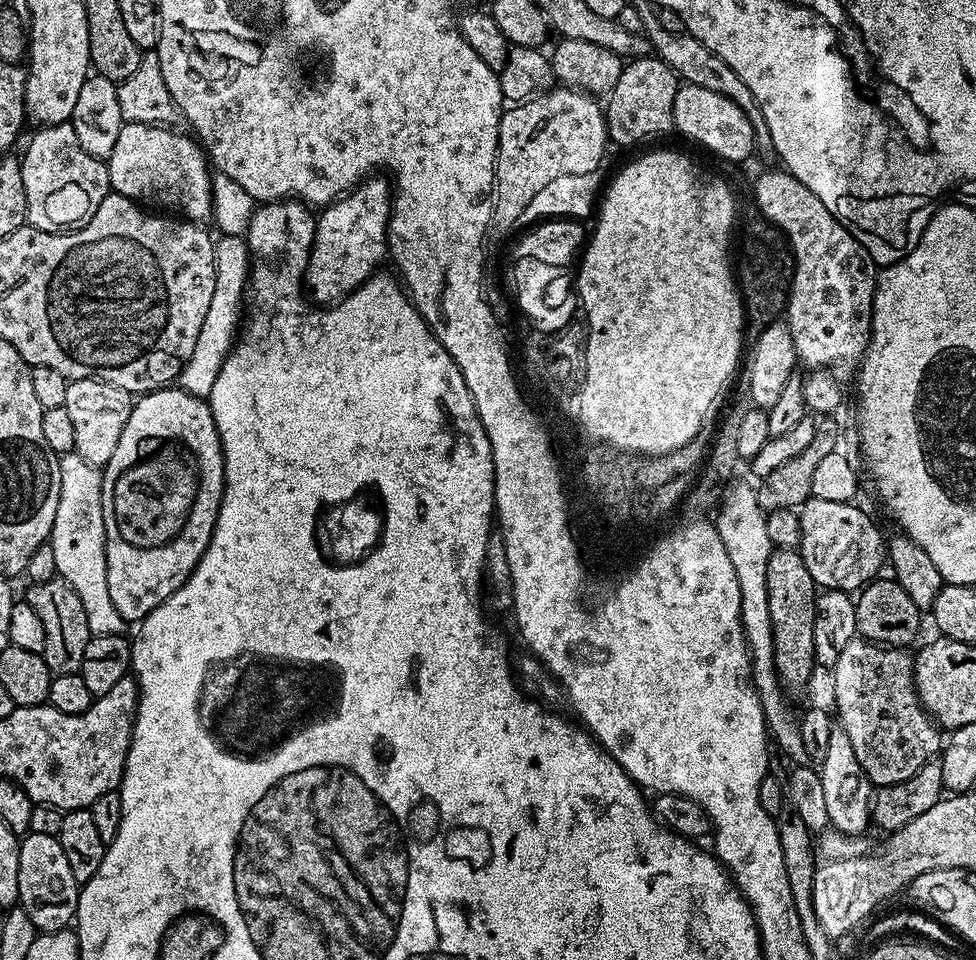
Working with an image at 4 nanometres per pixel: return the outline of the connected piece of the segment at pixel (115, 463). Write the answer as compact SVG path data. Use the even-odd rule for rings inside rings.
M179 386L157 388L154 392L143 393L133 403L130 418L122 430L122 438L118 438L118 446L114 446L114 454L110 454L108 463L102 469L102 518L106 530L106 582L110 585L110 598L118 614L122 614L125 622L139 622L150 614L166 598L170 598L190 578L190 574L198 566L202 554L208 549L210 538L214 534L214 526L218 518L218 510L224 493L224 451L218 438L216 423L207 403L199 396L191 396Z

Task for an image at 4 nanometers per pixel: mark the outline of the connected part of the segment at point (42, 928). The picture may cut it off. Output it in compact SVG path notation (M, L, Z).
M27 833L20 841L18 860L18 882L14 885L18 892L18 904L26 910L27 917L34 923L36 930L41 932L56 932L64 927L69 927L75 919L77 898L80 885L71 873L67 864L66 854L62 851L60 839L48 834Z

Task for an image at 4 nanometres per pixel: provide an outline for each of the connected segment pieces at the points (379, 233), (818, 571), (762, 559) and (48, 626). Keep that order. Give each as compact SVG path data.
M373 174L339 200L332 201L321 211L324 213L319 213L308 269L304 272L307 295L317 305L331 306L343 300L349 292L363 289L372 271L379 266L380 259L385 259L393 195L389 177Z
M811 495L805 504L798 509L800 518L800 546L799 553L806 562L806 570L810 570L810 578L814 578L817 589L842 590L849 594L856 594L865 586L872 583L881 575L880 567L886 564L886 536L880 533L880 528L852 502L830 502Z
M729 483L725 488L724 497L721 498L718 511L714 516L714 523L722 538L722 543L726 546L726 554L730 554L734 574L738 574L738 590L742 590L740 617L752 662L752 682L756 686L757 694L760 695L760 705L764 707L764 718L775 743L776 740L780 743L781 750L794 760L792 762L797 765L807 765L809 758L802 746L802 734L798 731L798 724L794 716L792 720L791 714L788 713L788 704L784 701L785 693L780 687L780 681L776 679L772 623L766 594L766 562L770 558L774 546L770 542L770 534L766 534L766 522L764 521L766 513L756 497L756 488L753 485L736 483Z
M59 578L37 584L29 583L27 587L26 603L34 606L34 614L42 618L42 627L46 630L46 646L42 653L46 666L53 676L79 672L90 633L86 626L86 610L82 610L78 594L74 594L69 584Z

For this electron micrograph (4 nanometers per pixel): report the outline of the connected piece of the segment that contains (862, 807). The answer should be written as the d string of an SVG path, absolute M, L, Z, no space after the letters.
M833 726L830 730L830 747L826 749L826 758L819 761L818 771L829 814L829 825L847 836L864 836L872 820L874 785L862 770L858 754L854 754L854 746L850 746L850 738L844 728Z

